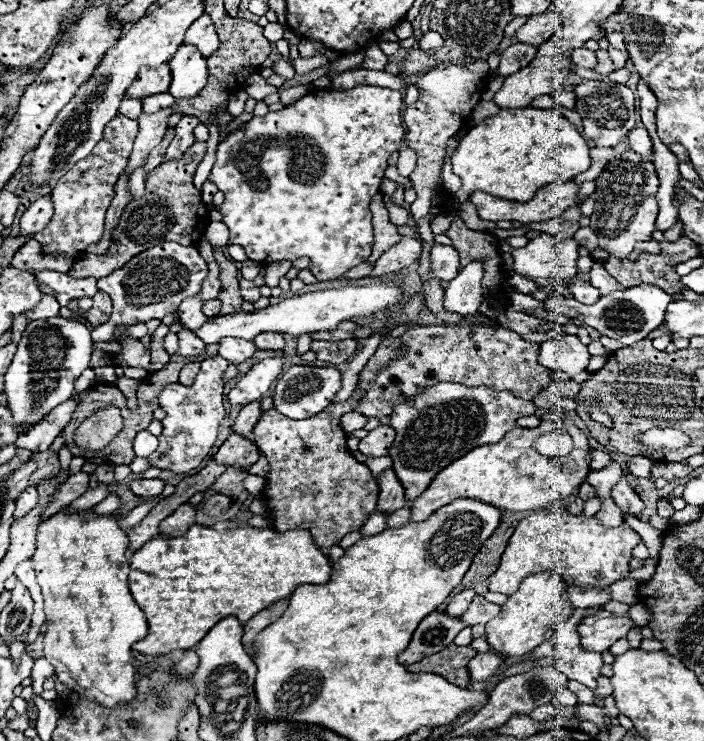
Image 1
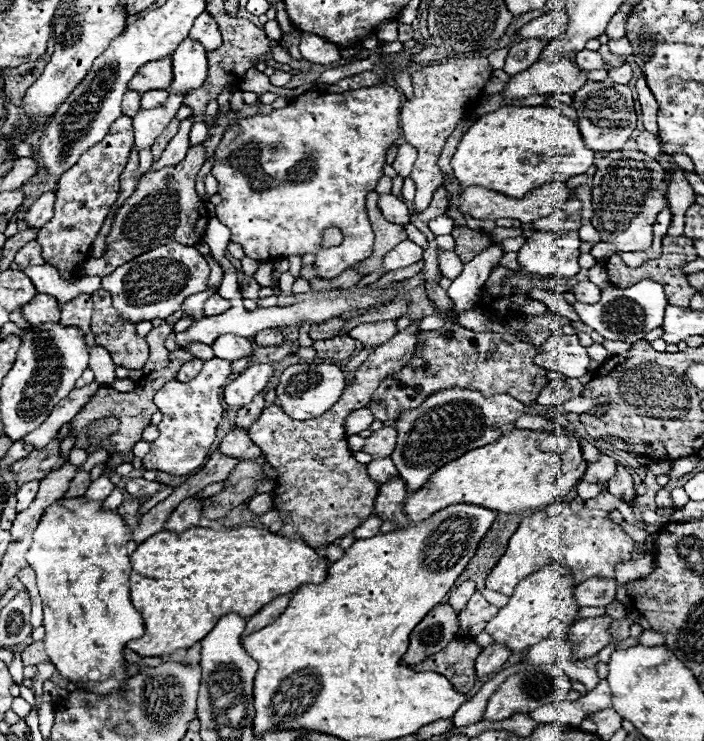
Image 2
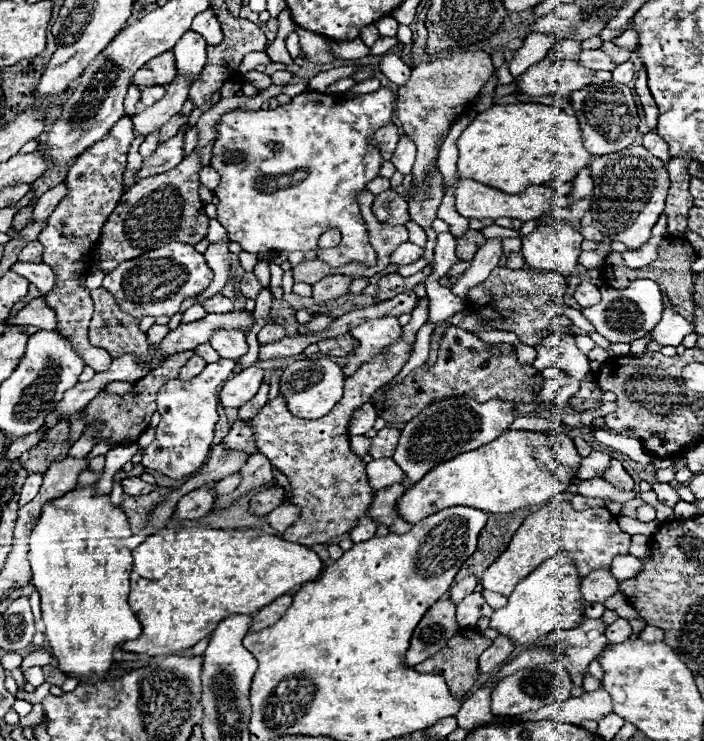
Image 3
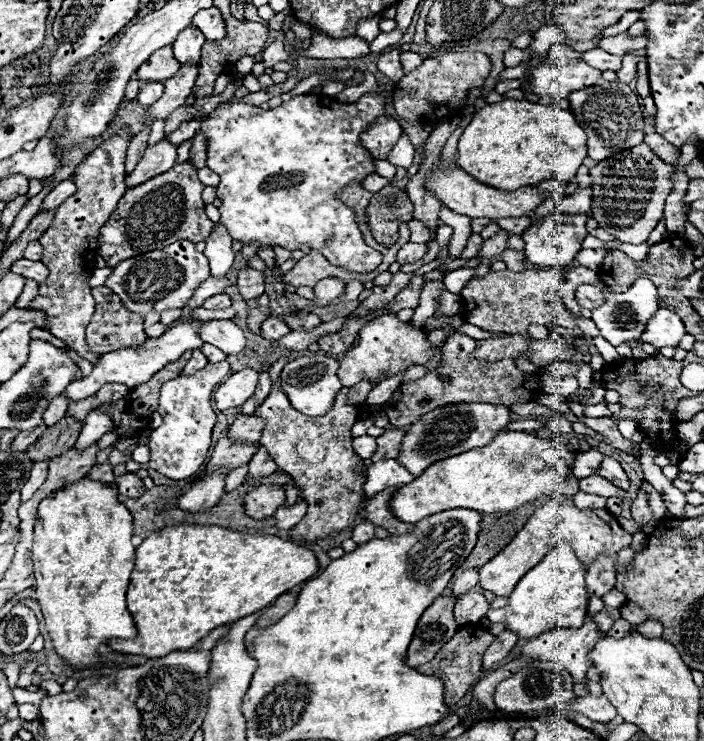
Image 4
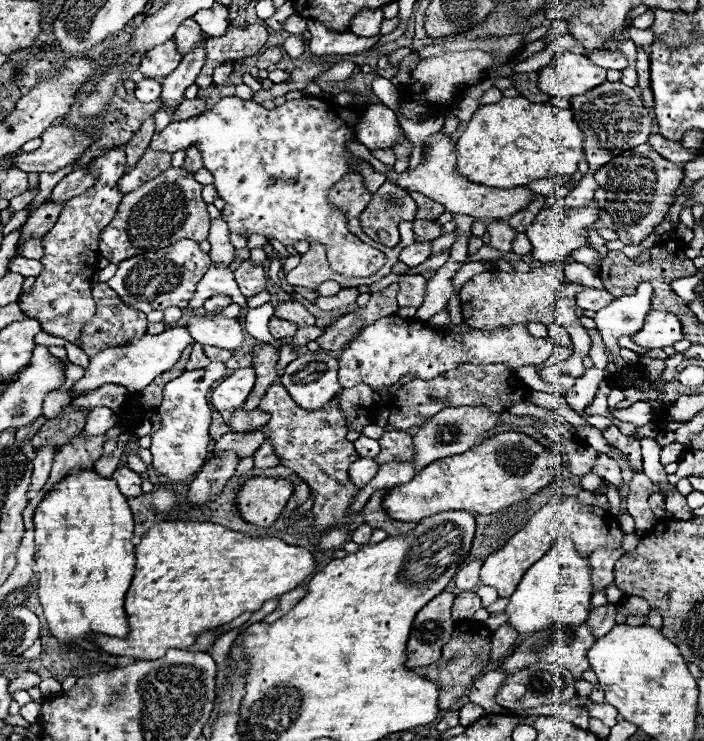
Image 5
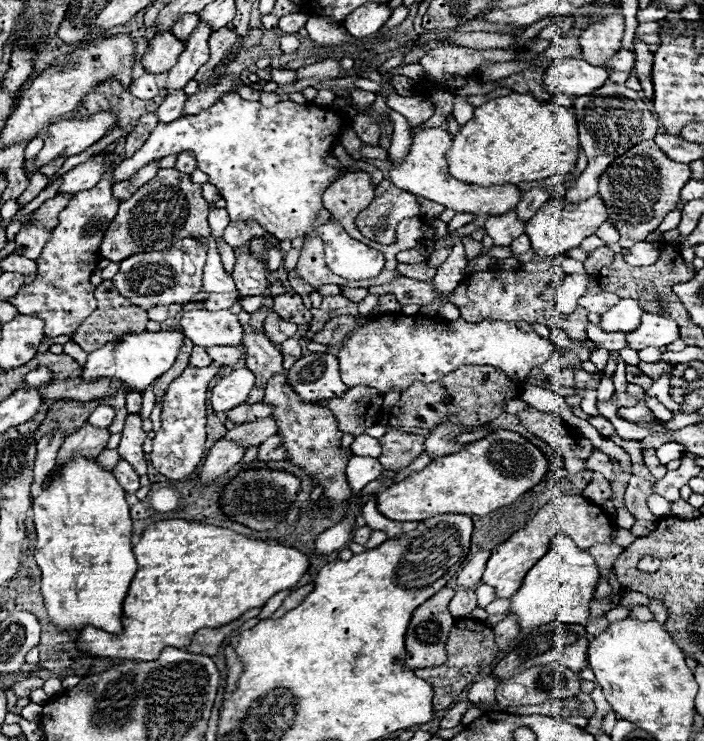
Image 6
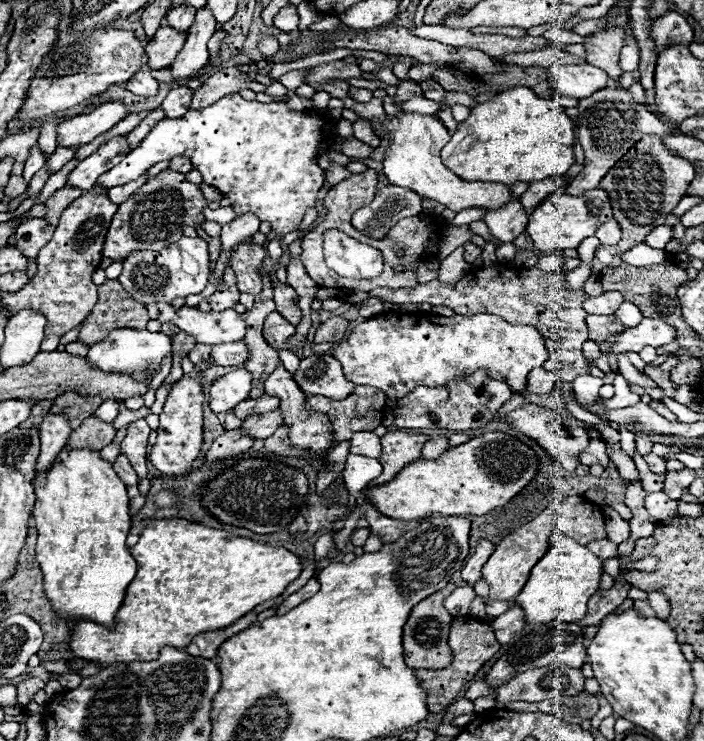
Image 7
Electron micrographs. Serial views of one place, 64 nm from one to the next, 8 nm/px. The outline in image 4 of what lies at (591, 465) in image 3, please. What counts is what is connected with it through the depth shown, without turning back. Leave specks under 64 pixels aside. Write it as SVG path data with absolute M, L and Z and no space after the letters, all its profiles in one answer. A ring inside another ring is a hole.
M588 450L588 452L576 452L572 472L576 478L586 478L596 474L598 466L602 462L602 454L598 450Z

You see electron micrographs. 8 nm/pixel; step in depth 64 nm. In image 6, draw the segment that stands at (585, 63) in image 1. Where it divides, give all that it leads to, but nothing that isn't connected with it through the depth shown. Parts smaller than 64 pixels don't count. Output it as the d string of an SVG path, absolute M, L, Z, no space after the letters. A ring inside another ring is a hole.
M622 48L608 64L610 64L612 68L616 68L618 72L632 72L632 70L634 70L634 62L636 62L634 52L628 50L628 48Z

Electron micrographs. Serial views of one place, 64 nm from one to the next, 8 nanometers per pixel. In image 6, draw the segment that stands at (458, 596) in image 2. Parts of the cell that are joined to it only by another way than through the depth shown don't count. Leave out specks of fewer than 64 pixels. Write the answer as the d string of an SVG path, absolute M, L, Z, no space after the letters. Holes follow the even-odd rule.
M488 550L476 552L470 558L470 562L458 572L458 586L462 586L462 588L476 588L480 584L480 580L482 580L482 572L484 572L488 556L490 556Z

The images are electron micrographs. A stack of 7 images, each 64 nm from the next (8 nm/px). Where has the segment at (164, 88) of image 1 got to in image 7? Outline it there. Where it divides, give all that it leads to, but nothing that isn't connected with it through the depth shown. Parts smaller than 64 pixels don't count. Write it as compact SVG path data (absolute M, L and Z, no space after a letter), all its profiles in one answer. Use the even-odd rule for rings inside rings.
M168 24L160 26L154 34L154 38L146 46L146 56L148 56L150 68L152 70L168 68L174 62L174 58L178 56L178 52L182 50L186 36L188 36L188 32L176 32Z

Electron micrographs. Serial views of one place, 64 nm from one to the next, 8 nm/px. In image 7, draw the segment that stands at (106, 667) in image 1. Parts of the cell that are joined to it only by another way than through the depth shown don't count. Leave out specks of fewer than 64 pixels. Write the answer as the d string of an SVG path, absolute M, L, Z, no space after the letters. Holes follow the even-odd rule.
M62 448L56 464L48 472L38 472L34 480L36 504L32 518L38 530L36 562L44 572L44 592L52 602L52 610L62 618L86 618L104 626L114 624L114 616L126 596L126 588L136 576L136 560L130 556L126 536L130 530L126 484L116 476L112 464L100 458L92 448Z

